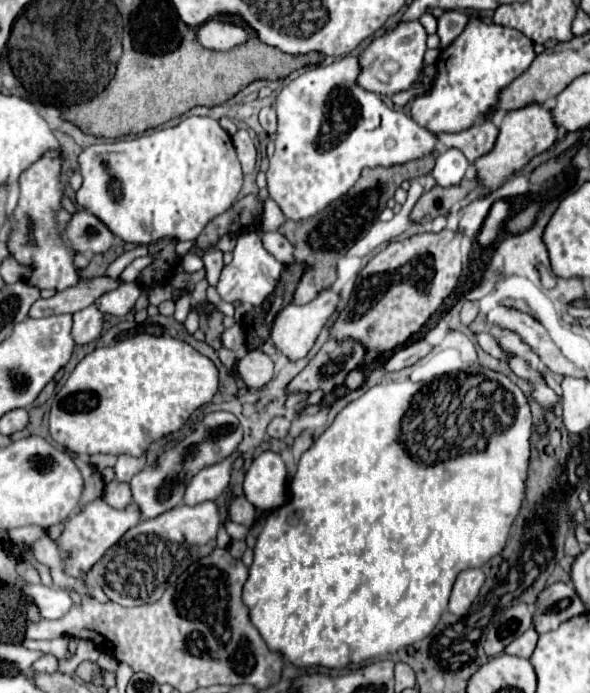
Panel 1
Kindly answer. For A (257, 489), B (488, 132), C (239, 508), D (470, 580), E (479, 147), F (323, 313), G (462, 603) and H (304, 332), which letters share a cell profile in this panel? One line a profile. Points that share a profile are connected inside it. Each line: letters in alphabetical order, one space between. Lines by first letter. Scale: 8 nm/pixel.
A
B E
C
D G
F H

